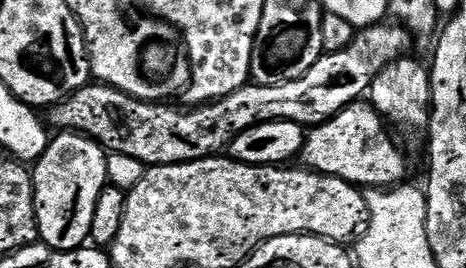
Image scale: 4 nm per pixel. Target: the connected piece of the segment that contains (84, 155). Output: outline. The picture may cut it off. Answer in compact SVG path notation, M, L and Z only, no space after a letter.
M58 131L50 139L47 150L31 168L40 243L60 252L70 252L90 239L96 203L109 184L108 161L105 149L80 132Z

